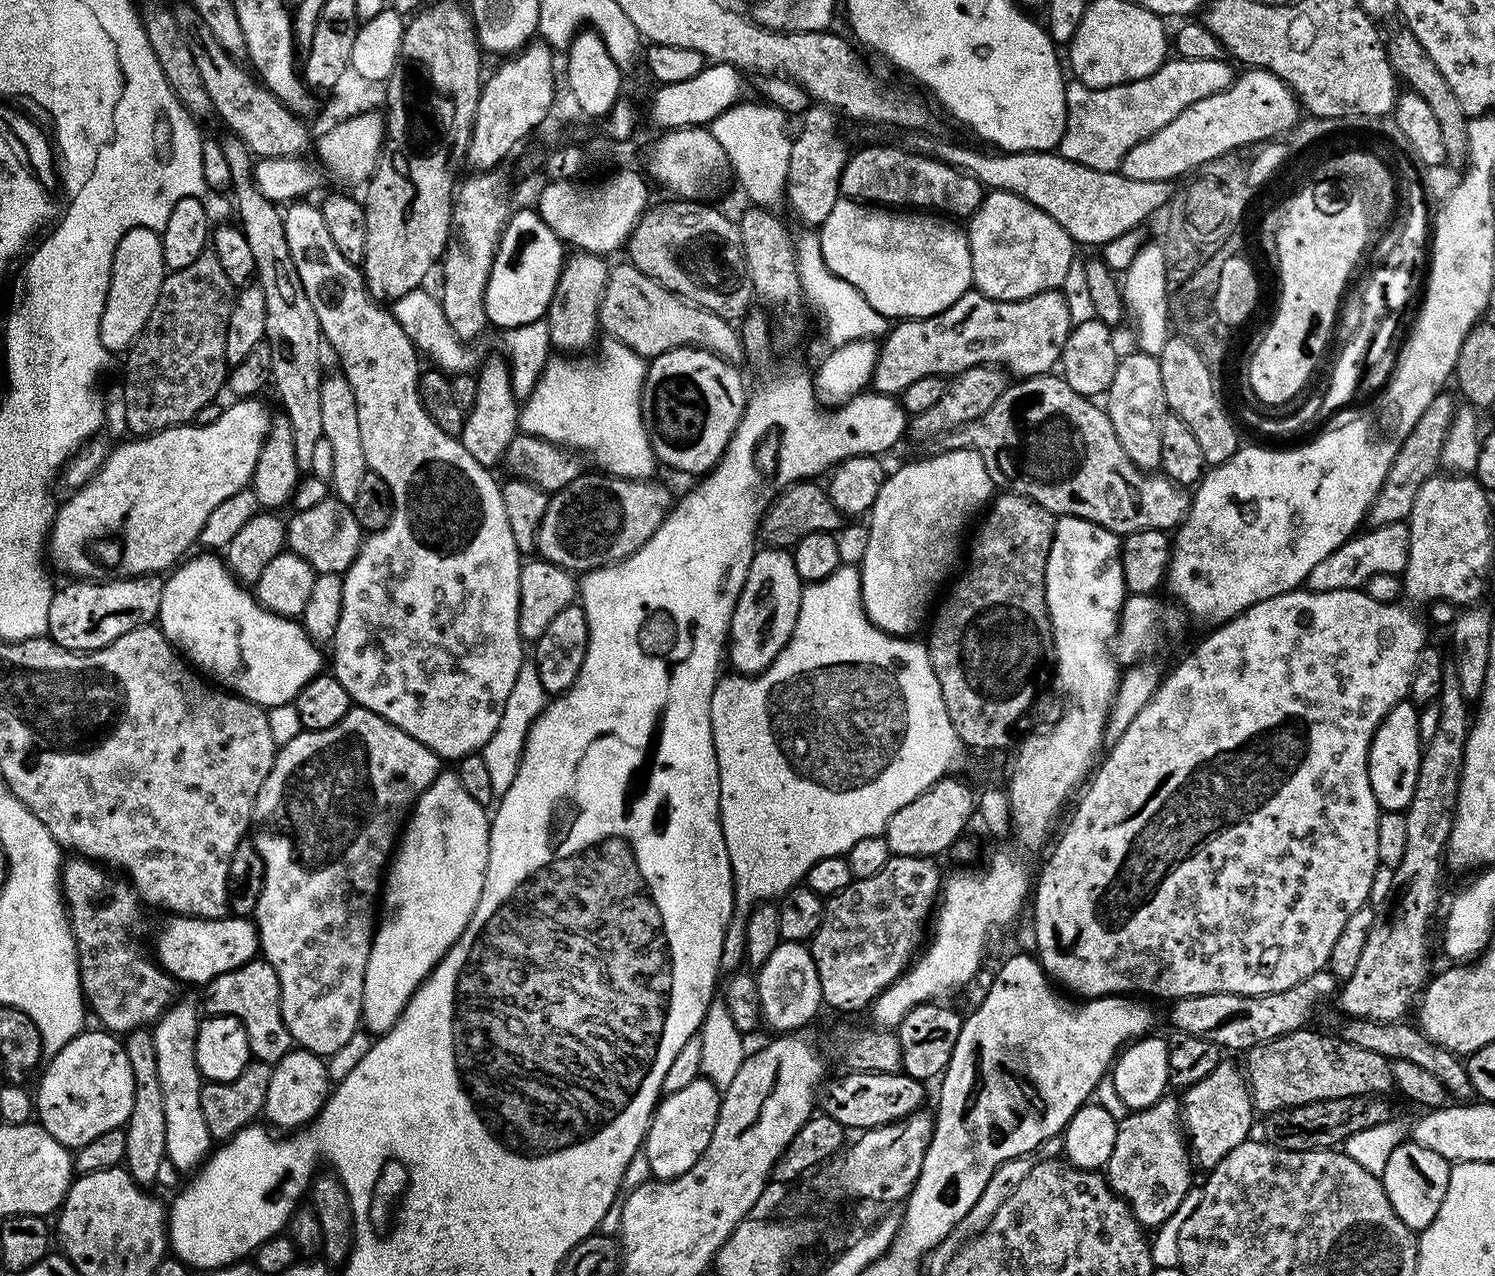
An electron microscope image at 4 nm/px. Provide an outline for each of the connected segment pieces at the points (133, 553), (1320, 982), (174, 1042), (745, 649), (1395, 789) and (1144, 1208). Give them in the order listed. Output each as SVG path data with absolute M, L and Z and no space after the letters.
M249 398L247 400L237 400L229 403L225 407L221 417L210 425L197 427L196 424L181 424L179 428L167 428L161 432L156 432L153 436L142 436L139 438L128 438L125 444L120 444L116 449L109 451L105 455L104 462L100 469L86 481L86 483L75 489L71 493L65 504L61 503L56 509L56 518L52 522L50 535L46 541L47 551L52 551L52 560L64 572L69 572L69 577L83 578L85 580L107 580L112 577L123 578L125 576L151 576L153 574L164 574L173 566L181 563L184 551L193 543L200 539L202 526L206 526L206 518L210 518L210 513L214 506L221 504L230 494L238 494L238 490L249 487L252 471L258 462L258 454L262 450L262 442L268 437L268 426L270 423L270 411L263 404L263 399Z
M1325 970L1310 974L1310 978L1302 978L1298 986L1290 986L1290 990L1282 990L1278 994L1198 994L1175 1001L1172 1008L1172 1028L1177 1032L1198 1034L1202 1038L1210 1038L1222 1050L1233 1048L1240 1054L1248 1049L1270 1042L1274 1038L1282 1038L1286 1034L1296 1032L1309 1023L1312 1011L1320 1001L1335 993L1338 981L1331 972Z
M177 999L156 1021L151 1029L154 1038L154 1054L158 1058L158 1082L162 1086L162 1103L166 1109L166 1160L180 1172L192 1174L203 1165L214 1148L210 1130L206 1130L206 1117L202 1114L202 1077L198 1070L196 1057L196 1039L202 1019L202 1008L192 1000Z
M764 546L750 562L750 574L742 586L742 594L732 615L730 633L730 664L737 673L755 674L765 672L774 658L788 644L798 618L802 581L794 570L791 551Z
M1411 702L1394 705L1384 721L1376 727L1372 745L1368 751L1370 790L1385 812L1404 812L1410 798L1414 798L1414 786L1418 782L1418 766L1422 745L1419 740L1419 711Z
M1165 1094L1160 1100L1145 1109L1129 1111L1117 1126L1117 1137L1106 1165L1106 1179L1109 1188L1126 1201L1134 1218L1148 1230L1160 1227L1178 1206L1182 1198L1193 1191L1190 1145L1182 1127L1182 1104L1172 1094Z

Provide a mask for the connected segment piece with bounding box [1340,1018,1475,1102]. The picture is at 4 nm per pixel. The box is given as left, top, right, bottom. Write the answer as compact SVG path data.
M1352 1018L1344 1023L1346 1024L1343 1030L1340 1030L1341 1039L1350 1041L1352 1045L1360 1046L1364 1050L1382 1054L1389 1060L1409 1060L1417 1063L1423 1069L1429 1070L1430 1074L1434 1074L1446 1086L1449 1095L1457 1101L1466 1102L1475 1095L1465 1063L1455 1053L1429 1040L1417 1027L1411 1027L1400 1020L1391 1022Z

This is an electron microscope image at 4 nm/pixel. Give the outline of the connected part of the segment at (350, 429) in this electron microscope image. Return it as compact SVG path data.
M333 370L320 382L322 394L322 434L323 440L330 442L334 453L334 470L330 477L330 488L335 499L351 506L354 498L358 498L358 490L362 487L362 478L370 471L366 462L366 454L362 454L362 433L358 431L358 402L354 398L354 390L350 390L350 382L344 373Z

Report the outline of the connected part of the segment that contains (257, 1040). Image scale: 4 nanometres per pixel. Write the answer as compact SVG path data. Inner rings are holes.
M257 958L249 964L238 966L238 970L218 974L218 978L203 985L202 992L202 1008L208 1016L233 1016L238 1018L238 1022L242 1022L249 1053L255 1059L274 1065L292 1051L292 1035L290 1030L286 1030L286 1022L282 1022L278 974L274 974L274 966L270 966L267 960Z

